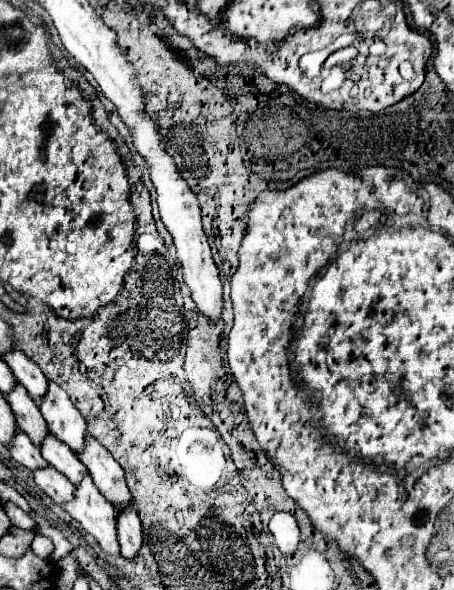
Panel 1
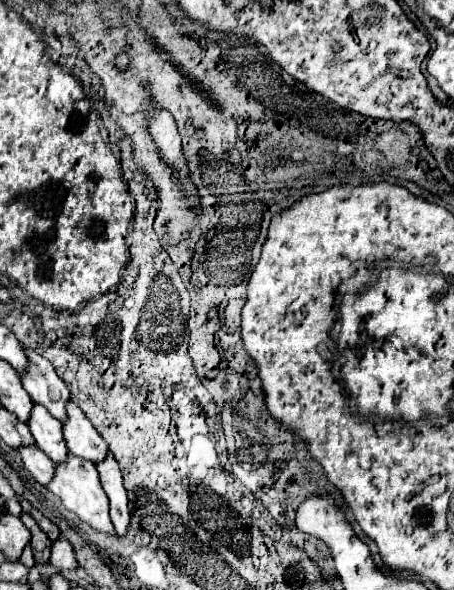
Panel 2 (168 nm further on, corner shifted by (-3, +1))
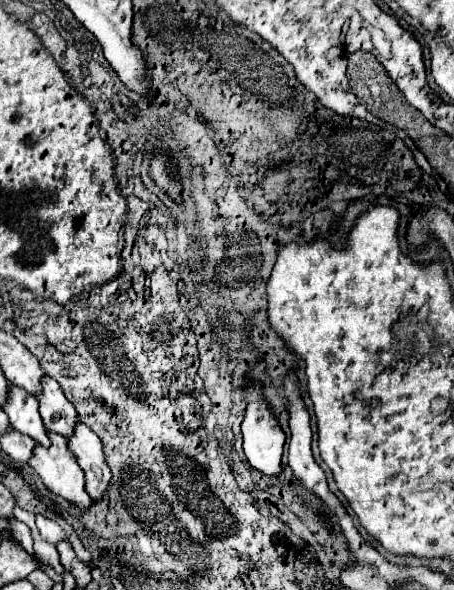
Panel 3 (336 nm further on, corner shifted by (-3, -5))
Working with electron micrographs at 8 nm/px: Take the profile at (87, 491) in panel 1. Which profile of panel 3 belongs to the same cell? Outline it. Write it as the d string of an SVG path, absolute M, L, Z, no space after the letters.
M46 430L50 436L50 448L36 444L30 466L44 480L44 484L58 496L74 502L80 508L88 508L92 498L84 488L84 472L78 466L74 454L66 448L66 438Z

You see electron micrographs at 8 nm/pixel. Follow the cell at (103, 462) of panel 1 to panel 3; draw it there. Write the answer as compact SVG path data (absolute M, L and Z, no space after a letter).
M42 376L42 396L38 396L38 402L44 426L68 438L74 430L74 424L78 422L78 414L66 400L60 384L50 376Z

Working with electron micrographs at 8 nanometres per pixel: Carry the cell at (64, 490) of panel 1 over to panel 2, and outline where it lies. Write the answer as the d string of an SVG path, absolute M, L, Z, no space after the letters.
M24 446L18 450L26 470L42 484L48 486L50 478L54 478L54 462L36 446Z

